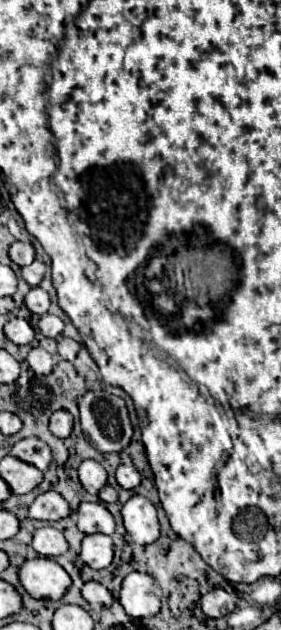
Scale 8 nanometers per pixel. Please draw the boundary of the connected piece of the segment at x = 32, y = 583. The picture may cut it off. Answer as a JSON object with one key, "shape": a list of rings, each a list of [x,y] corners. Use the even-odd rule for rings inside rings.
{"shape":[[[47,557],[23,561],[23,565],[19,567],[19,581],[33,599],[51,601],[59,601],[71,585],[67,571]]]}

